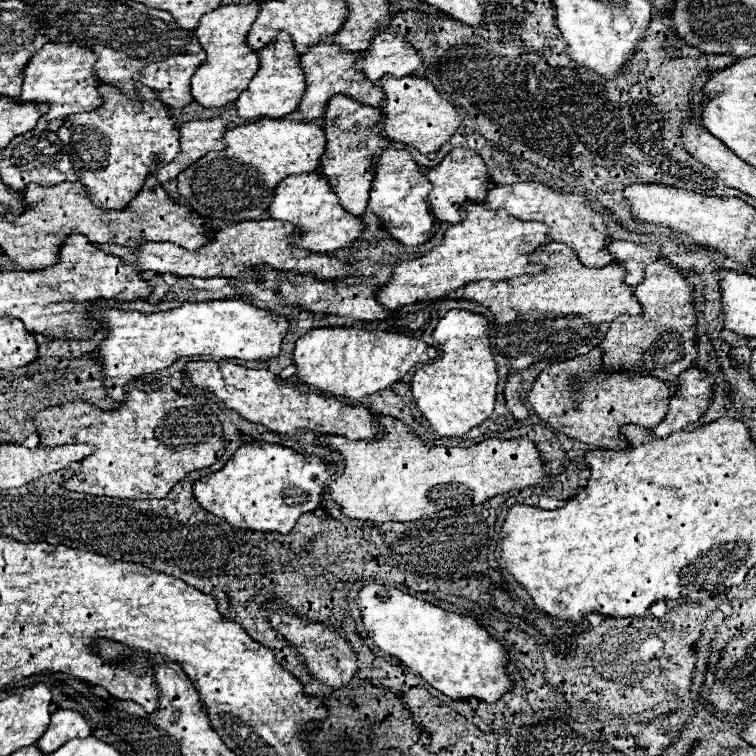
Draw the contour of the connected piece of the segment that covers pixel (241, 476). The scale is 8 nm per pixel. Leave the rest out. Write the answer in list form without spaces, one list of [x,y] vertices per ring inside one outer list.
[[[252,441],[242,445],[228,463],[216,471],[214,475],[202,477],[194,483],[194,497],[196,501],[210,511],[212,515],[226,519],[236,529],[254,529],[254,531],[278,531],[278,533],[290,533],[298,521],[300,515],[308,511],[316,511],[320,503],[324,501],[322,493],[326,491],[326,481],[332,477],[332,465],[314,461],[312,457],[298,453],[284,445],[274,445],[266,441]]]

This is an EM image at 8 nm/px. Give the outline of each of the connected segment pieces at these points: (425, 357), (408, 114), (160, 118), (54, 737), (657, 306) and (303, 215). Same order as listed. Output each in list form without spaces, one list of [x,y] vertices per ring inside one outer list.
[[[320,327],[296,341],[294,365],[302,383],[326,395],[358,401],[400,381],[418,363],[428,363],[438,355],[436,347],[422,339],[412,339],[392,331],[368,331],[360,327]]]
[[[386,75],[382,79],[382,89],[386,93],[386,99],[382,101],[382,135],[386,135],[392,141],[414,147],[420,153],[436,153],[444,143],[448,143],[448,139],[456,133],[456,129],[462,123],[462,117],[456,111],[456,107],[446,97],[442,97],[426,77],[408,75],[396,79],[392,75]]]
[[[100,85],[100,95],[104,97],[104,105],[90,113],[70,115],[60,127],[58,137],[64,143],[74,163],[74,169],[78,171],[80,183],[88,187],[90,199],[104,209],[124,209],[128,207],[130,199],[140,193],[144,181],[156,167],[162,167],[170,163],[176,155],[180,155],[180,137],[178,137],[180,133],[178,125],[172,121],[168,113],[168,107],[158,99],[150,101],[130,99],[112,85]]]
[[[58,709],[56,713],[52,713],[50,725],[44,731],[44,735],[38,739],[38,749],[48,755],[54,753],[56,749],[60,749],[64,743],[68,743],[74,737],[88,737],[92,733],[88,721],[84,719],[84,715],[80,715],[78,711],[72,709]]]
[[[658,259],[648,265],[646,279],[636,287],[636,297],[644,313],[616,319],[610,325],[600,345],[604,349],[604,369],[632,371],[636,375],[660,377],[666,383],[678,383],[680,373],[690,369],[698,357],[694,285],[672,263]]]
[[[318,171],[284,179],[276,189],[268,211],[274,219],[296,223],[296,227],[302,231],[302,235],[296,239],[296,245],[316,253],[332,253],[336,249],[348,247],[350,243],[360,239],[366,229],[362,217],[356,217],[340,207],[340,199],[336,199],[336,193],[332,191],[328,179],[324,179],[324,175],[320,175]]]

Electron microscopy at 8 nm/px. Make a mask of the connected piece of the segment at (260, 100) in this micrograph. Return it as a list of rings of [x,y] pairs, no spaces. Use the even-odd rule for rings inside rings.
[[[284,31],[278,33],[276,43],[270,43],[268,47],[260,49],[258,53],[260,53],[260,69],[258,69],[256,77],[250,81],[248,89],[236,101],[238,115],[248,121],[254,121],[260,117],[282,119],[298,109],[298,103],[300,103],[300,99],[304,95],[304,87],[306,87],[306,79],[304,79],[304,73],[300,67],[298,53],[294,49],[290,35]]]

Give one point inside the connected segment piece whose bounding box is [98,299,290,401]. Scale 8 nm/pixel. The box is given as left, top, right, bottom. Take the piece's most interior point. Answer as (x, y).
(138, 345)

